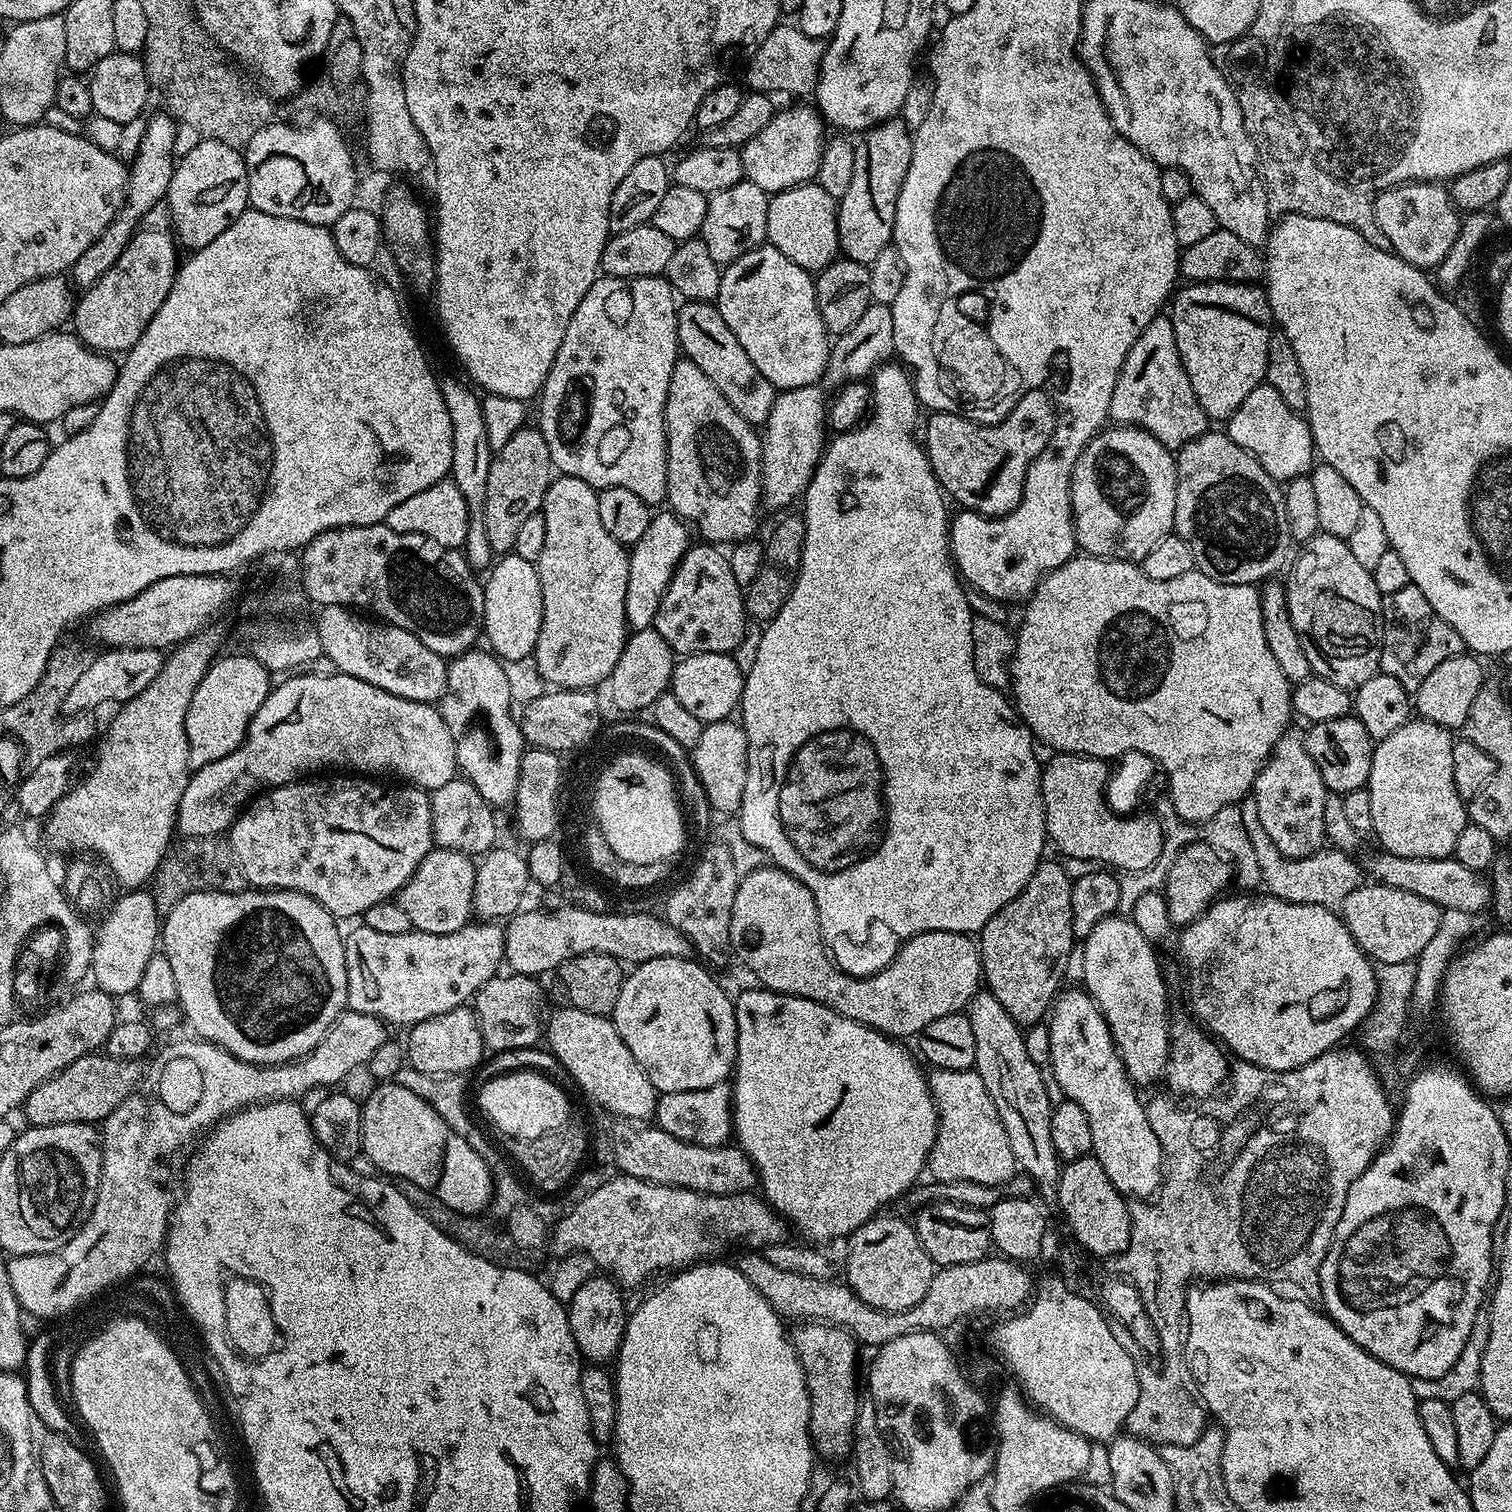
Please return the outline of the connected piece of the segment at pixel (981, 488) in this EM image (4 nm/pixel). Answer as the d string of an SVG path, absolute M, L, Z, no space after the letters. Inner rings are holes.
M1035 388L1022 394L1014 410L1010 410L1006 419L997 424L978 424L964 416L955 416L953 412L932 412L929 417L928 425L925 428L923 425L922 428L922 443L941 489L951 499L953 496L960 503L961 509L979 512L981 516L1005 516L1018 506L1024 493L1029 466L1038 459L1050 438L1056 433L1058 413L1052 395L1043 388Z

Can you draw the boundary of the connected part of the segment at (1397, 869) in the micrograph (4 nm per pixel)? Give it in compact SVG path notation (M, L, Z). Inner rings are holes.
M1383 850L1377 851L1377 856L1372 856L1368 860L1368 868L1366 864L1366 872L1368 872L1373 881L1377 884L1385 884L1391 888L1398 890L1406 890L1410 894L1418 894L1418 898L1426 898L1430 902L1434 902L1442 910L1449 908L1450 910L1470 910L1471 912L1483 912L1490 904L1490 884L1483 875L1469 870L1467 866L1462 866L1462 862L1458 862L1454 858L1402 858L1398 854L1390 854Z

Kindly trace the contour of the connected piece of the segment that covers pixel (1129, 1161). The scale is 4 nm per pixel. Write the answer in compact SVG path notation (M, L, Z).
M1079 987L1061 991L1057 995L1047 1017L1048 1024L1048 1056L1052 1073L1058 1078L1058 1085L1065 1097L1082 1106L1086 1119L1090 1121L1092 1131L1091 1155L1102 1162L1102 1170L1106 1170L1106 1178L1114 1182L1114 1186L1125 1198L1152 1198L1160 1191L1164 1179L1164 1151L1158 1142L1158 1134L1150 1130L1150 1118L1146 1104L1140 1101L1137 1085L1128 1077L1126 1066L1116 1053L1116 1044L1108 1029L1106 1018L1094 1002L1094 998L1086 990Z

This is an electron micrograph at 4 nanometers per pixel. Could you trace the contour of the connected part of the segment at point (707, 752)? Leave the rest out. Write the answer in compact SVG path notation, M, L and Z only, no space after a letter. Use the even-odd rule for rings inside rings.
M726 719L704 725L698 746L690 752L692 764L706 790L708 805L717 813L728 812L724 814L739 813L748 773L748 739L743 727L732 723L731 719Z

